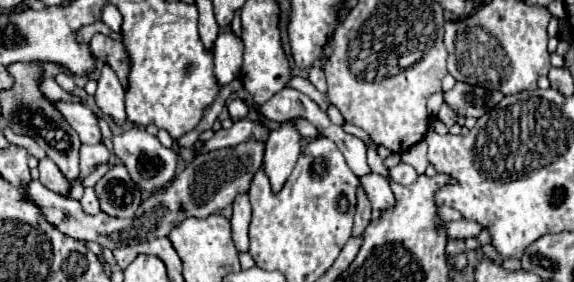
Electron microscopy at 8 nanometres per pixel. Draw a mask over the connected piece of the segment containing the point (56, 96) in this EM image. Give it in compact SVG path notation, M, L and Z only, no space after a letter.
M42 80L42 84L40 84L40 88L42 88L42 92L46 94L46 96L50 96L52 100L58 100L58 102L82 102L82 98L80 96L76 96L76 94L72 94L72 92L66 92L66 90L62 90L54 80Z

